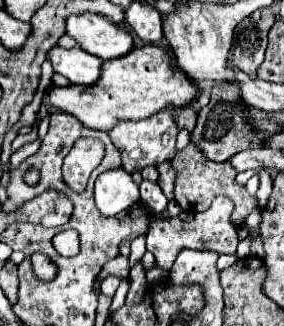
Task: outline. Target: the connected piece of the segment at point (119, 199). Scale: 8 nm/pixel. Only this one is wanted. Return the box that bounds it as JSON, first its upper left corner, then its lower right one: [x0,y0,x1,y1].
[95,169,139,215]

